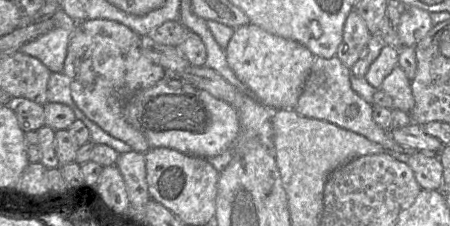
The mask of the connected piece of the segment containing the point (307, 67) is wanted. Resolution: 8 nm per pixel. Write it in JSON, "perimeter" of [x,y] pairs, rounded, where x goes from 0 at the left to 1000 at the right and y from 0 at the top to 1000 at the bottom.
{"perimeter":[[[560,102],[520,133],[500,243],[511,305],[564,412],[567,438],[607,487],[656,478],[700,265],[700,248],[676,199],[600,150]]]}

